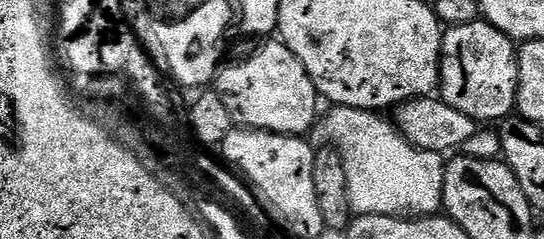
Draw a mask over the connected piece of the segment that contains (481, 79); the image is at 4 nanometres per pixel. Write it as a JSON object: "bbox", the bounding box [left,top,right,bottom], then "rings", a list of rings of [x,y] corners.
{"bbox":[439,18,519,122],"rings":[[[480,18],[472,24],[457,24],[448,27],[443,34],[443,57],[439,63],[439,82],[441,98],[453,110],[461,110],[461,114],[469,114],[477,122],[495,120],[502,122],[516,111],[515,95],[519,89],[519,53],[516,41],[501,30]]]}

